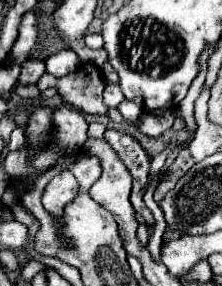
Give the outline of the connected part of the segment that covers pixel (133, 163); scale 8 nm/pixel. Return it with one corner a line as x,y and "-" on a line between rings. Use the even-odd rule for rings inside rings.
107,129
105,139
115,149
115,153
125,163
125,167
129,169
129,173
133,177
133,189
131,189
131,197
129,197
133,209
145,219
147,225
155,225
151,211
143,203
143,191
145,191
145,185
147,185
147,173
149,173
149,163
151,163
149,155
143,151
143,147
139,145
139,141
135,137
131,137
131,135
127,137
121,131

